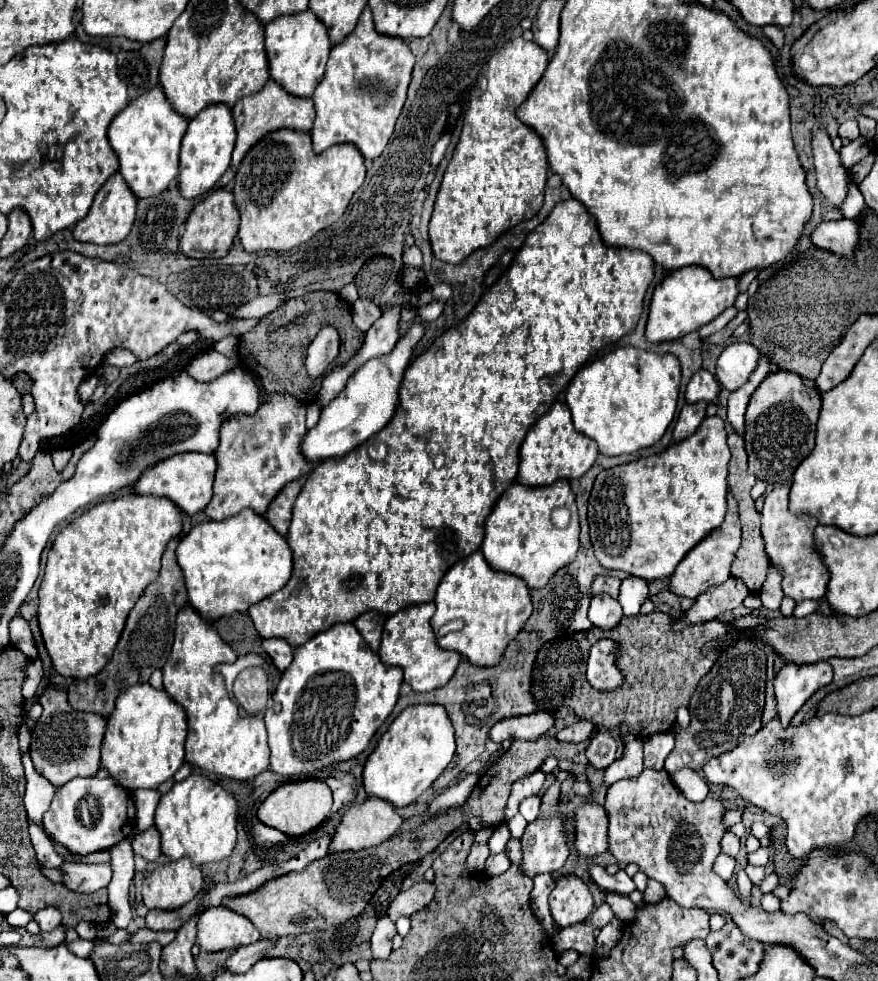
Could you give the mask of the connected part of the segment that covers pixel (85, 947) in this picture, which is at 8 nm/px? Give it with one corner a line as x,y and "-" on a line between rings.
75,940
75,942
67,944
67,946
77,956
89,956
93,952
93,942
91,940

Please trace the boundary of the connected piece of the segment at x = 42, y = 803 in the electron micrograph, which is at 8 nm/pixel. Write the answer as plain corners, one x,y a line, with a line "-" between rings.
23,752
23,766
25,766
25,778
27,778
27,790
25,790
25,808
27,808
27,814
29,814
29,820
33,820
35,824
41,824
43,832
45,832
45,826
43,826
43,814
47,812
49,804
53,802
53,794
55,794
55,786
51,782
47,782
41,774
35,772
33,764
31,764
31,758
29,758
29,752

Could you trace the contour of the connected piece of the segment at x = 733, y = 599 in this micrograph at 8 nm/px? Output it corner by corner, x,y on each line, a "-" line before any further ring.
731,576
723,584
713,586
711,590
697,596
691,610
687,610
687,614
683,616
683,622
679,624
679,628
683,628
685,624
699,624
705,620
715,620
721,614
731,612
737,606
741,606
747,594
749,594
749,588
745,586
745,582

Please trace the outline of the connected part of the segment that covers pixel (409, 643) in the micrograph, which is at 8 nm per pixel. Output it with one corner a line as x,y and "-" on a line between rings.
433,602
413,604
389,616
389,620
385,622
385,636
381,640
379,656
389,666
401,666
405,672
405,682
409,682
415,692
429,692
447,684
461,660
459,652
439,648
431,626
433,612
435,612

